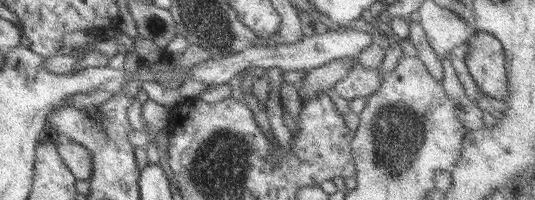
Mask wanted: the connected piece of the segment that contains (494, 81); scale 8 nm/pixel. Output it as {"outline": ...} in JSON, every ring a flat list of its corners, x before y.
{"outline":[[474,32,466,41,468,51,464,55,464,63,469,76,475,82,478,90,483,94,498,101,505,102,509,97,507,92,507,78,505,78,505,56,499,42,489,34]]}

